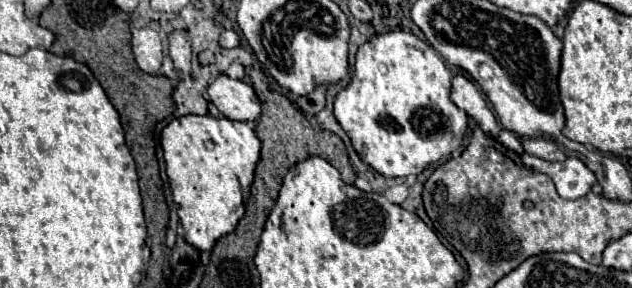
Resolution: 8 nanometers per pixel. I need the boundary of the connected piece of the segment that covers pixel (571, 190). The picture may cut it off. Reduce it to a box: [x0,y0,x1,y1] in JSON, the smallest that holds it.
[521,153,597,199]

